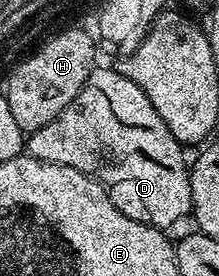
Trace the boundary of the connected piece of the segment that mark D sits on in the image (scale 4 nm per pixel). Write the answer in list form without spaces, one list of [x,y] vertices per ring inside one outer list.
[[[118,68],[92,69],[77,99],[53,123],[30,134],[25,149],[39,161],[73,167],[110,187],[115,206],[129,219],[168,227],[191,213],[191,171],[183,158],[184,146],[153,111],[145,91],[125,79]]]

